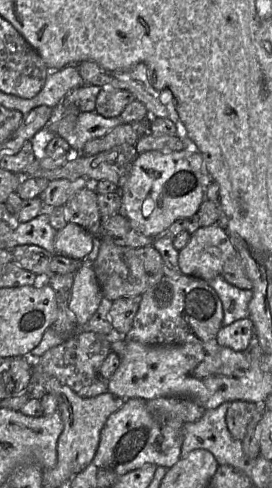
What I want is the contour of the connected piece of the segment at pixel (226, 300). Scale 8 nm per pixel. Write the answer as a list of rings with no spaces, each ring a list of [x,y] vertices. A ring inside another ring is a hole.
[[[222,276],[210,280],[208,283],[221,300],[223,327],[249,317],[248,305],[253,296],[252,290],[237,288],[228,283]]]

